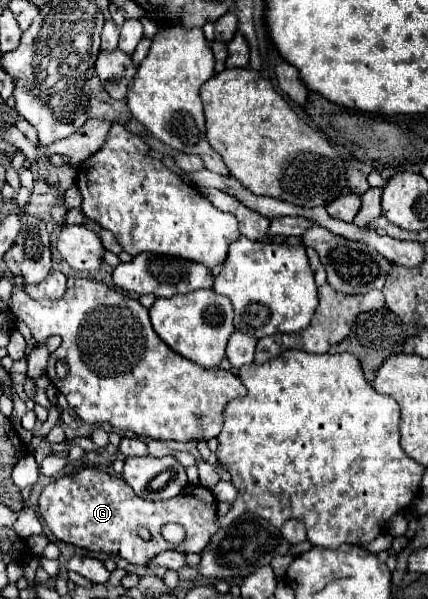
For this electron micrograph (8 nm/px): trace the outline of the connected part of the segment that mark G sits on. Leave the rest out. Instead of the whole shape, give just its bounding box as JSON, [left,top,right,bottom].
[40,468,220,566]

